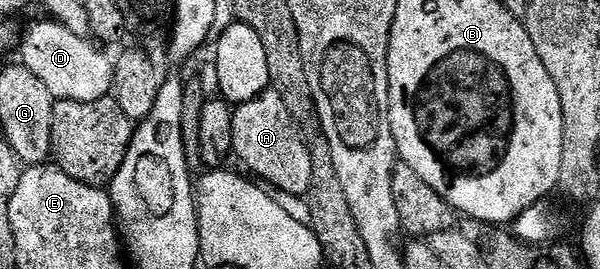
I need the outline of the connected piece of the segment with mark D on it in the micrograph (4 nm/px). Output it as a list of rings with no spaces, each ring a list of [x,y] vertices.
[[[55,21],[36,23],[28,32],[23,32],[22,42],[18,47],[19,62],[46,89],[50,89],[53,100],[69,99],[70,101],[98,101],[112,91],[112,72],[110,59],[107,59],[88,39],[70,33],[62,24]]]

